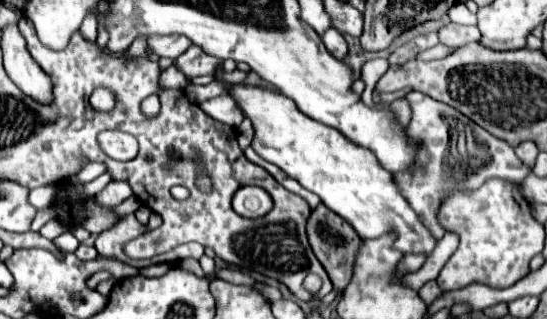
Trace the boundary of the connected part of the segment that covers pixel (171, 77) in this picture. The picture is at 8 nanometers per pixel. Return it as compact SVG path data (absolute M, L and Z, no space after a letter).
M175 63L161 73L161 87L167 87L167 89L171 89L171 87L185 89L187 87L185 75L181 75L181 71L177 71L177 65Z

